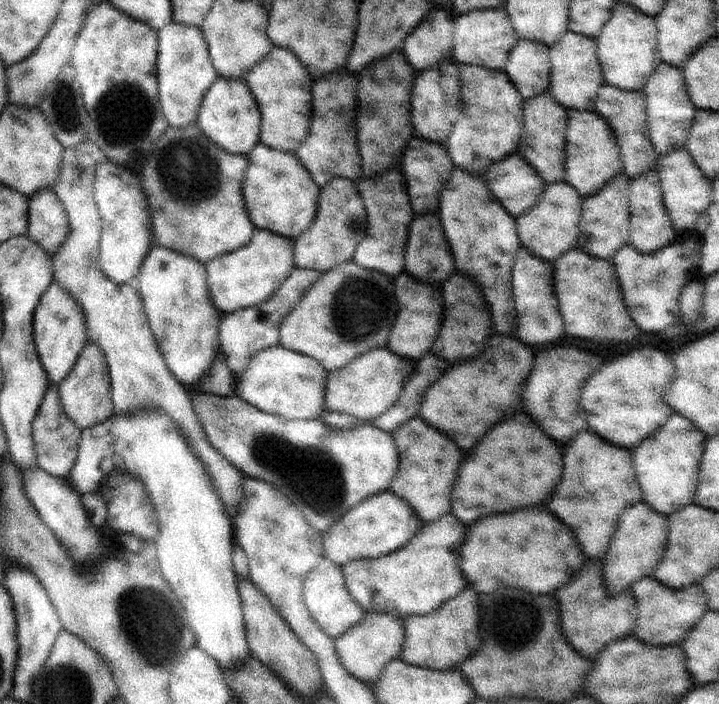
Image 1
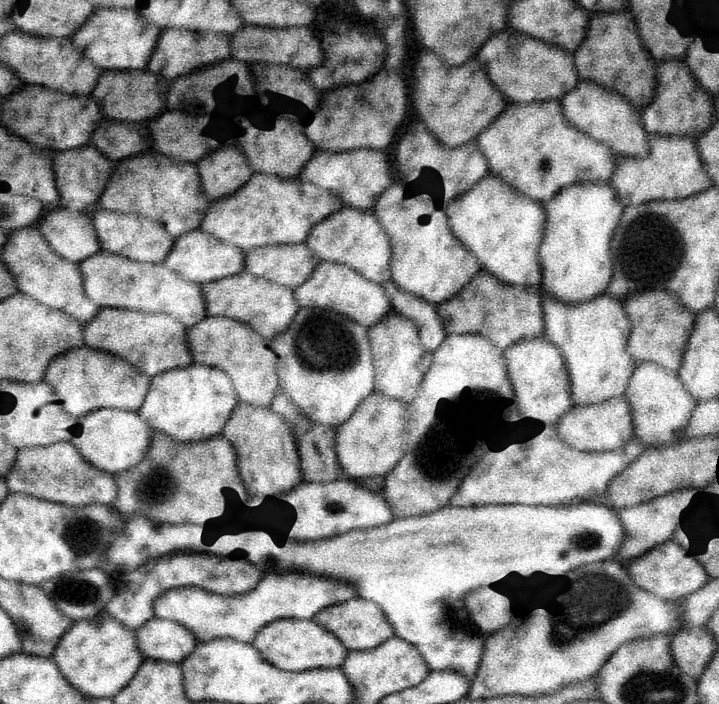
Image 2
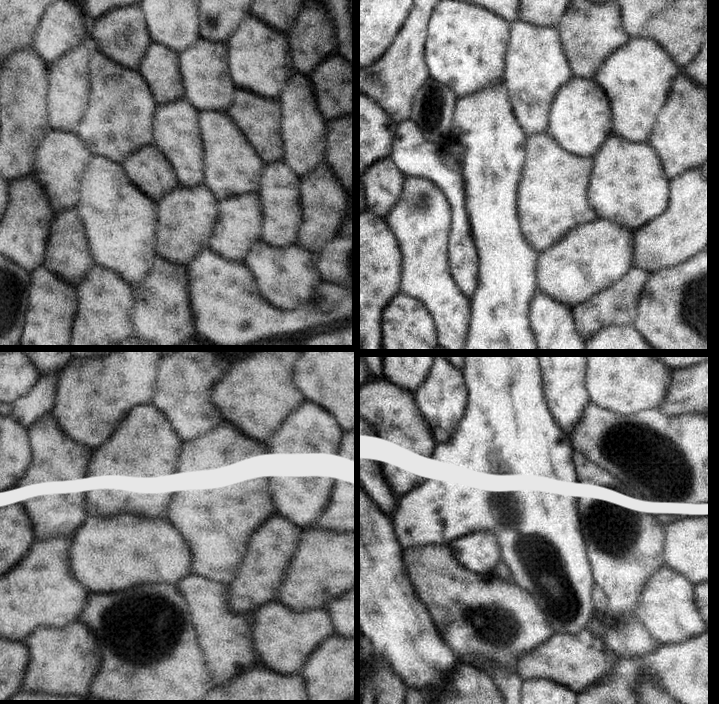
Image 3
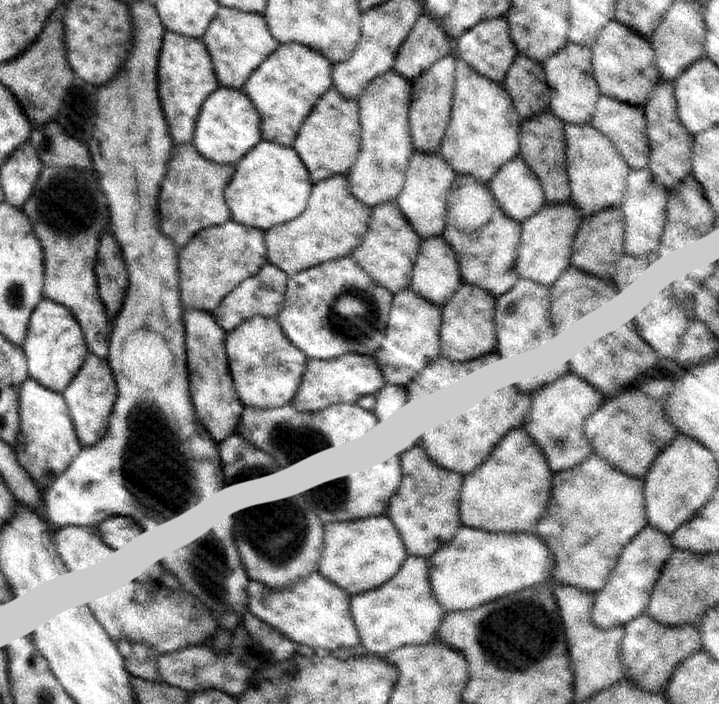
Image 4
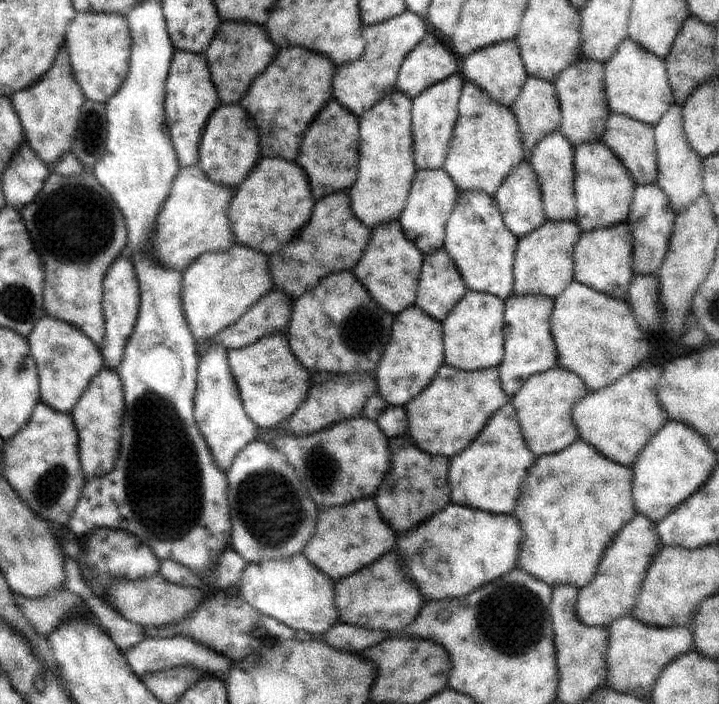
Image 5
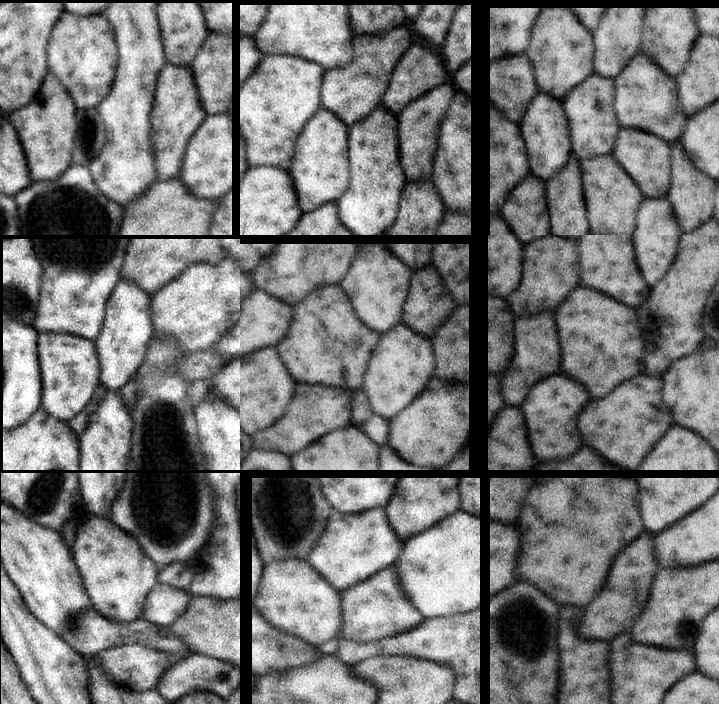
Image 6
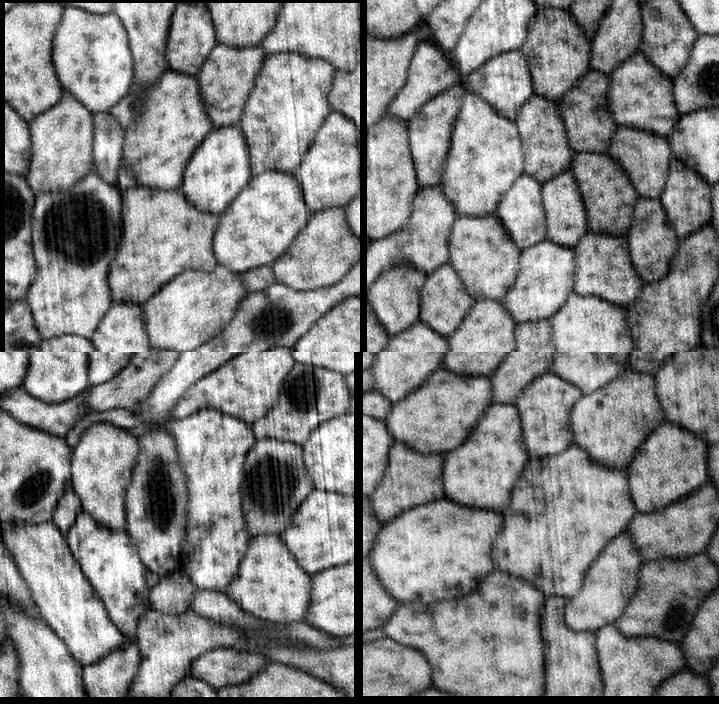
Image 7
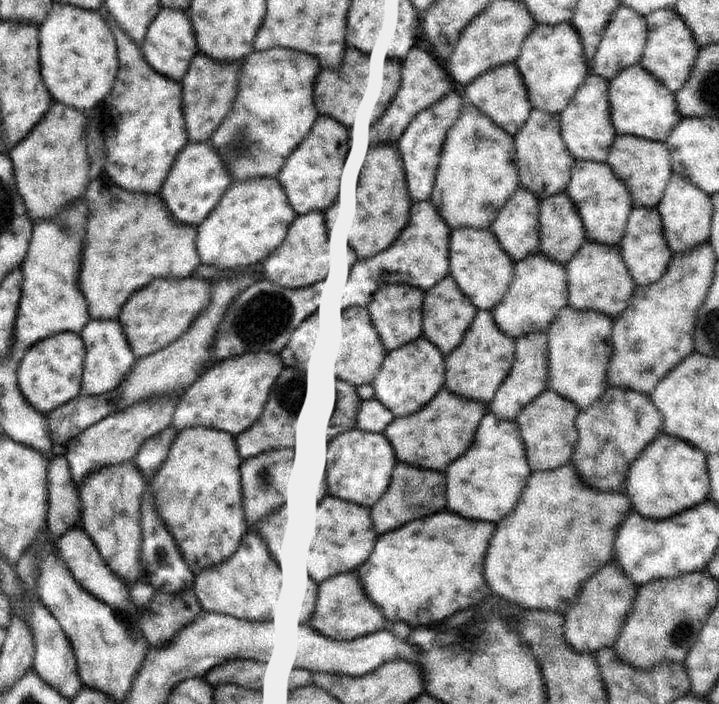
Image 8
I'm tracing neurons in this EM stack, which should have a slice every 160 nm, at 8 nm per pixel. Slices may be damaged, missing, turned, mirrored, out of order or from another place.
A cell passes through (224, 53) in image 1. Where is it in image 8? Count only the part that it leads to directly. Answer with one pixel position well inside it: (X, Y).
(211, 85)

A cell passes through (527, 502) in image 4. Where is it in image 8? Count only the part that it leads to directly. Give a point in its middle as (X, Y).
(486, 485)

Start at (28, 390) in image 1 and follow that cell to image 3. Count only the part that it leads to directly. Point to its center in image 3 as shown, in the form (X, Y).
(368, 260)

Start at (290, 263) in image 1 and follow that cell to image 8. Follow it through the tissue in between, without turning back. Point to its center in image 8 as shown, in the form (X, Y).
(166, 310)

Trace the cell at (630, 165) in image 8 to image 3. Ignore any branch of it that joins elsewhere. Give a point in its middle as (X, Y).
(262, 119)

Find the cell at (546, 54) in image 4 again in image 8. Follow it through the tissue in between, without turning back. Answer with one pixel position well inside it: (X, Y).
(552, 67)

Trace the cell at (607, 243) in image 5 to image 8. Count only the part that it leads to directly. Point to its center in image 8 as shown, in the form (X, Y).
(599, 280)

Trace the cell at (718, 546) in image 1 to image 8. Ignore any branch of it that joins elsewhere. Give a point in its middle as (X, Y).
(669, 615)

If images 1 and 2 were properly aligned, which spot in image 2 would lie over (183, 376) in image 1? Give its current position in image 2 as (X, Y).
(352, 530)

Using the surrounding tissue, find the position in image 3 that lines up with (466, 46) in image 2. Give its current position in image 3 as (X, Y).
(314, 387)

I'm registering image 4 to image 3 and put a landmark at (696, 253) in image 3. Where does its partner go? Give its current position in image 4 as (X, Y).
(341, 255)

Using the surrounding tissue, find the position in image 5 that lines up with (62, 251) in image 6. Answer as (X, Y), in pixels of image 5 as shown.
(59, 247)

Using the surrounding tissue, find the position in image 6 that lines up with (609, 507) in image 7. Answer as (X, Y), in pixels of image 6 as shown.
(616, 523)

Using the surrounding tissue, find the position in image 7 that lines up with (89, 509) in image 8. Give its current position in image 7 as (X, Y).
(92, 504)

